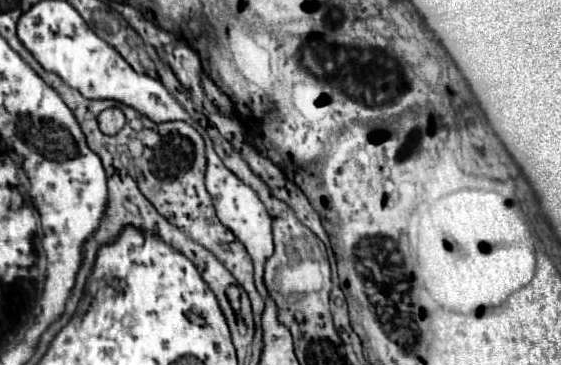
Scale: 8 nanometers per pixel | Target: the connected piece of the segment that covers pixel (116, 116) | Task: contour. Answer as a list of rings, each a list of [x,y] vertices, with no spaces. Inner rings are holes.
[[[107,108],[99,114],[99,128],[105,132],[105,134],[115,134],[119,132],[123,126],[125,126],[125,116],[119,108]]]

